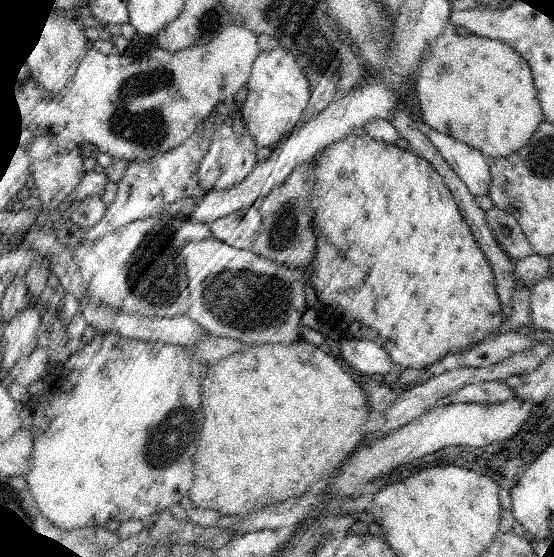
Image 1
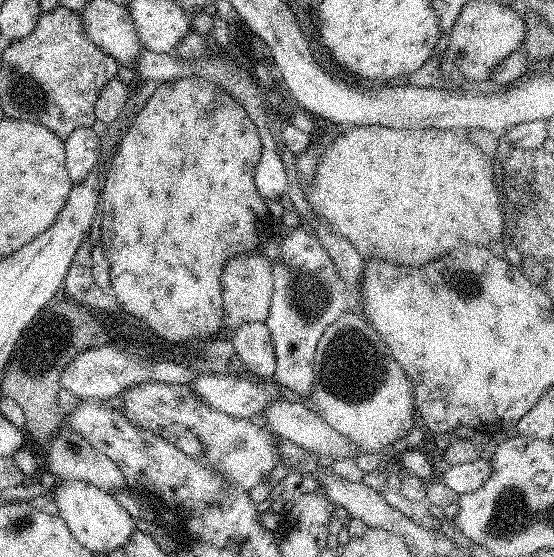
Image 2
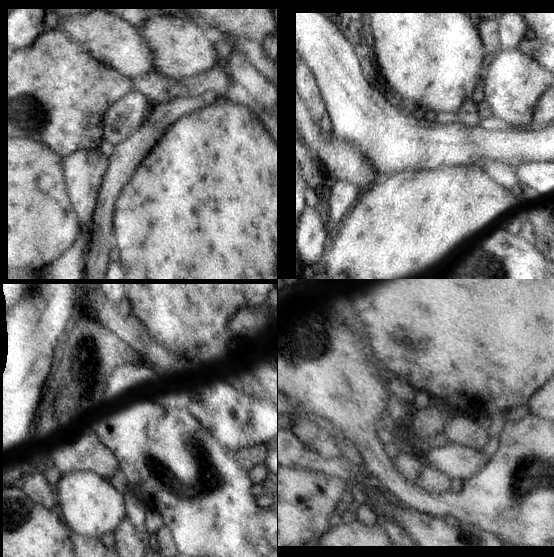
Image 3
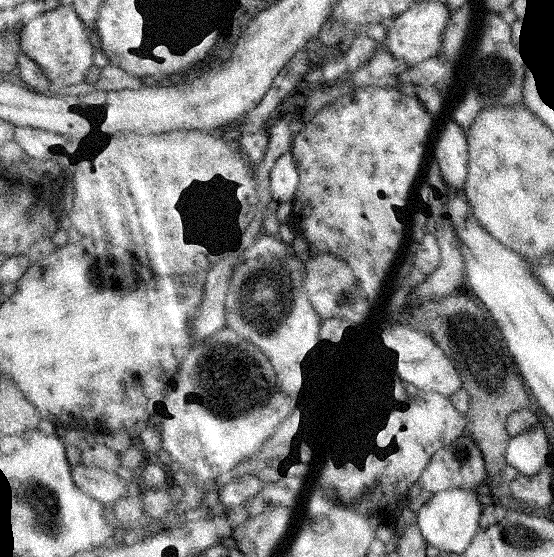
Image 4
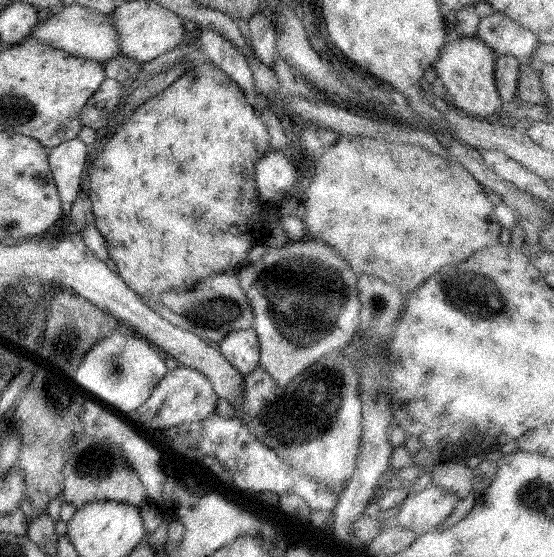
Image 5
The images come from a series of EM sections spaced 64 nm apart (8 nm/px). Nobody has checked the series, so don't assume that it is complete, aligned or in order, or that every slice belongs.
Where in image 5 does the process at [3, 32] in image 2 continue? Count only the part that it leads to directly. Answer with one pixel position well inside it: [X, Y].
[18, 22]

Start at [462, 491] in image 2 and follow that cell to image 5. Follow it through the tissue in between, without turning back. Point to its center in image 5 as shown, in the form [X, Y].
[426, 512]

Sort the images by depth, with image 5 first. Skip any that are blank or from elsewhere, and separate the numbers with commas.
5, 1, 3, 4, 2

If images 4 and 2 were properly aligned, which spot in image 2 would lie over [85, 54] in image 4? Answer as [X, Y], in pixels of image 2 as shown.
[455, 52]

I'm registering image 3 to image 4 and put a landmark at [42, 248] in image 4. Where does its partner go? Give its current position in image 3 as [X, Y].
[548, 250]

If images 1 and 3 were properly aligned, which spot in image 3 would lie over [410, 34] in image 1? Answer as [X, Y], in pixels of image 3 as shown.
[12, 290]

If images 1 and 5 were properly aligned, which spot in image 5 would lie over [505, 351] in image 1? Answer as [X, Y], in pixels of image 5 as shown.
[221, 46]

